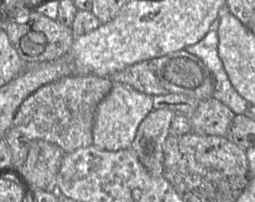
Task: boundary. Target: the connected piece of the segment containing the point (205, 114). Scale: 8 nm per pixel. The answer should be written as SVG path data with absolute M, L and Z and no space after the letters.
M211 97L201 101L188 116L191 125L190 133L227 137L234 117L234 112L228 106Z

